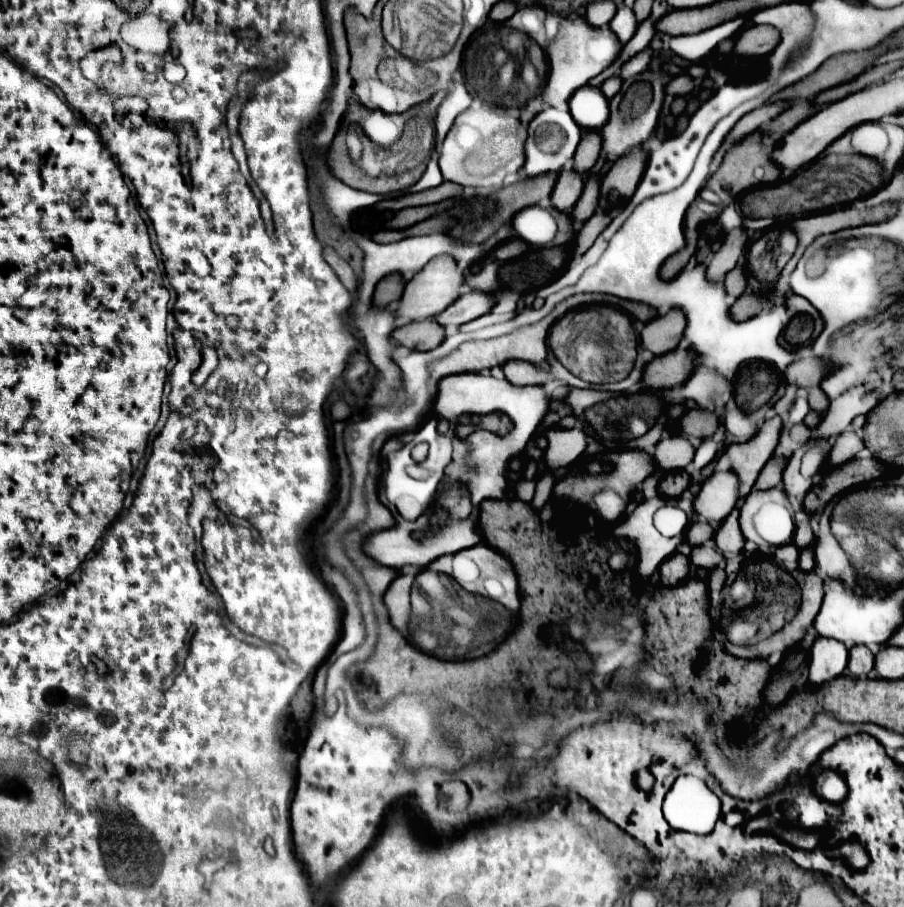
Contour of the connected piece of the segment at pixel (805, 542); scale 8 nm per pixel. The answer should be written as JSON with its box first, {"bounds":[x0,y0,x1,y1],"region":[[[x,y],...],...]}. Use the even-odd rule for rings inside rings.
{"bounds":[794,519,814,549],"region":[[[806,519],[806,521],[798,523],[798,527],[796,527],[796,533],[794,533],[794,545],[802,549],[802,547],[808,547],[812,541],[814,541],[812,525],[810,525],[810,521]]]}

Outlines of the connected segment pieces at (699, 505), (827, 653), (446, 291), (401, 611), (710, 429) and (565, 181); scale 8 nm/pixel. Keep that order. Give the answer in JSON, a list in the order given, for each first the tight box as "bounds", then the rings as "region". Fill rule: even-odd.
[{"bounds":[694,471,740,529],"region":[[[718,471],[708,477],[694,497],[696,515],[708,519],[708,523],[718,529],[728,513],[736,507],[740,499],[740,479],[734,471]]]},{"bounds":[810,637,848,685],"region":[[[818,637],[810,653],[810,683],[820,685],[836,675],[842,675],[848,663],[848,649],[844,643],[828,637]]]},{"bounds":[396,257,466,321],"region":[[[438,257],[436,261],[432,259],[420,273],[416,273],[406,283],[404,295],[400,299],[400,307],[396,309],[396,317],[400,321],[424,321],[424,319],[432,319],[436,315],[440,315],[442,311],[446,311],[464,291],[466,291],[466,283],[464,283],[464,275],[458,271],[458,263],[450,261],[450,257],[442,257],[442,259]],[[450,265],[454,265],[454,269]]]},{"bounds":[384,575,414,637],"region":[[[398,575],[384,595],[392,625],[398,627],[398,631],[404,637],[410,637],[408,635],[408,621],[410,621],[408,617],[410,617],[410,609],[412,609],[412,605],[410,605],[412,583],[414,583],[414,575]]]},{"bounds":[680,409,720,439],"region":[[[692,409],[688,411],[682,419],[680,419],[680,427],[682,433],[688,435],[696,435],[702,439],[708,439],[716,433],[716,429],[720,427],[720,417],[712,411],[702,411],[702,409]]]},{"bounds":[552,169,584,211],"region":[[[576,169],[560,171],[556,187],[552,191],[552,205],[560,211],[572,211],[572,207],[582,195],[582,189],[584,189],[582,173],[578,173]]]}]

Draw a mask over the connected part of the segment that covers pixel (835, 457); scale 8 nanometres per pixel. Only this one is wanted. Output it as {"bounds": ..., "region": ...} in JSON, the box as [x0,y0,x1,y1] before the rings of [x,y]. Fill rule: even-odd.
{"bounds":[828,431,864,465],"region":[[[844,431],[836,437],[834,447],[828,455],[828,463],[830,465],[842,465],[842,463],[854,459],[856,453],[862,449],[864,449],[864,439],[858,437],[854,431]]]}

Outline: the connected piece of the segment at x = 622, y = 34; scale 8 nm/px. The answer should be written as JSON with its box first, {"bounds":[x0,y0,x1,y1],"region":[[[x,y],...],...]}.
{"bounds":[610,7,638,43],"region":[[[620,7],[614,15],[614,19],[610,21],[610,29],[618,35],[618,39],[622,43],[628,43],[632,39],[632,35],[636,33],[636,27],[638,27],[638,21],[636,21],[636,15],[630,7]]]}

